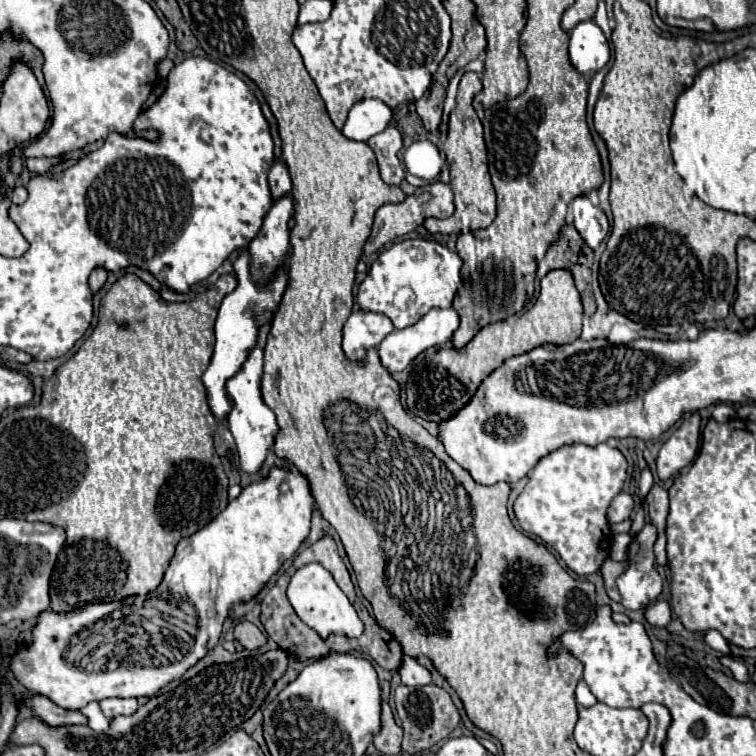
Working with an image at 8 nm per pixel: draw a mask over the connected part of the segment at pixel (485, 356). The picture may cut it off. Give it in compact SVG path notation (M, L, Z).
M564 269L552 271L542 279L542 291L532 309L518 317L518 321L500 321L486 325L476 333L476 337L460 351L452 347L438 349L426 355L408 377L406 383L406 411L412 417L422 417L424 421L442 423L456 415L474 397L476 389L494 369L498 369L506 359L522 355L540 345L568 345L580 337L582 329L582 303L574 287L572 275Z

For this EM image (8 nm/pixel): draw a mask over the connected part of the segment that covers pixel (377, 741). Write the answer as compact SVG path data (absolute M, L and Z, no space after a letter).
M382 701L382 727L374 735L374 747L384 753L400 753L400 743L402 743L402 729L396 725L392 711L386 701Z

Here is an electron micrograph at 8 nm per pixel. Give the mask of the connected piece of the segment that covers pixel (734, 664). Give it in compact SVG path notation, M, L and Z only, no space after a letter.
M722 657L720 661L722 661L724 667L728 667L732 671L736 681L740 681L740 683L748 683L750 681L750 673L748 673L748 667L744 663L736 661L734 657Z

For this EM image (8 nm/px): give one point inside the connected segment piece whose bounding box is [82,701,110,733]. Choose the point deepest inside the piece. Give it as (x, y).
(97, 720)

